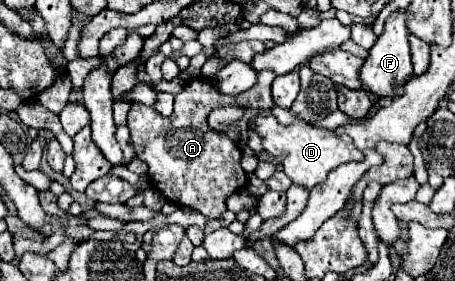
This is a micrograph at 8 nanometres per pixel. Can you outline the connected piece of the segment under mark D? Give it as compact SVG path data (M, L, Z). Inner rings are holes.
M273 115L257 117L253 121L257 127L257 133L263 139L263 149L267 149L273 157L283 157L283 161L281 161L283 171L291 179L293 185L301 185L305 189L311 189L313 185L325 181L327 173L337 169L339 165L363 159L363 153L357 147L353 147L351 143L343 143L331 131L321 129L321 127L313 127L305 121L293 123L289 127L277 123L277 119Z

